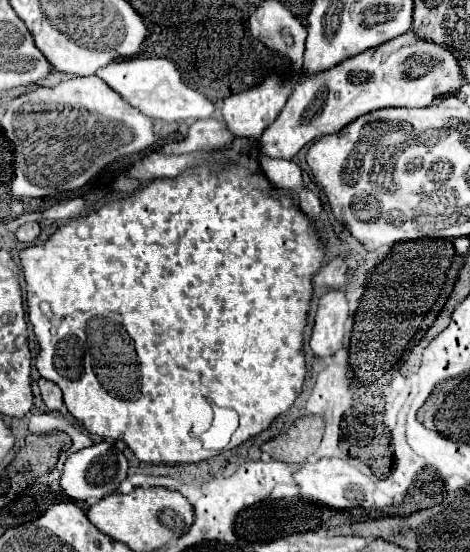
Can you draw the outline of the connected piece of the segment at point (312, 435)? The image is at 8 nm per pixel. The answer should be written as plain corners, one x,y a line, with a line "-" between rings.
319,415
297,419
287,433
277,435
267,441
261,451
267,453
275,461
283,463
303,463
309,455
313,455
323,439
325,421

